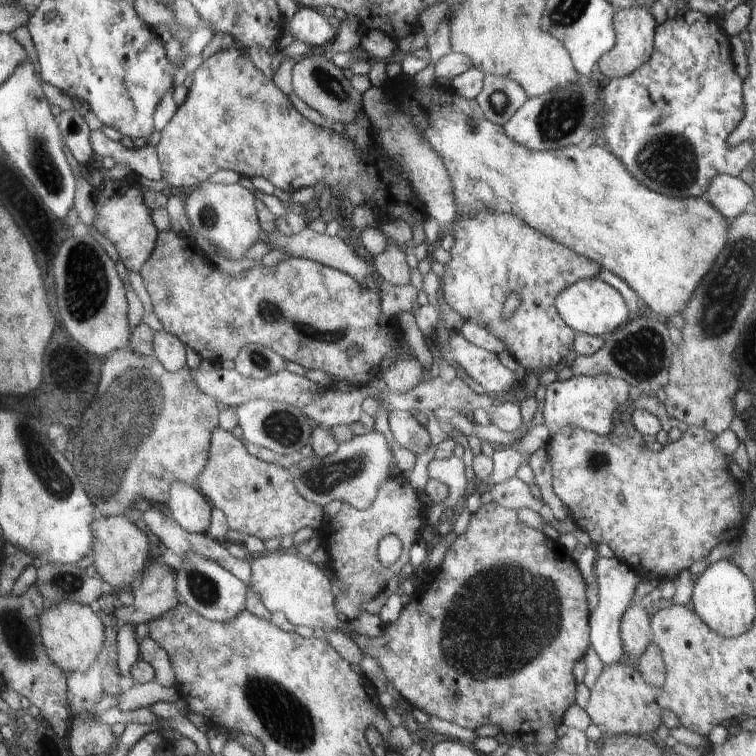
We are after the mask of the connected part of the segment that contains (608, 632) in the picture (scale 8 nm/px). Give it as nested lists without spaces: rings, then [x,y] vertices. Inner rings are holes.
[[[597,556],[593,571],[598,580],[598,604],[590,614],[590,644],[602,665],[612,666],[612,664],[625,660],[626,657],[620,637],[620,626],[624,612],[634,602],[633,596],[641,577],[625,561],[619,560],[617,557]]]

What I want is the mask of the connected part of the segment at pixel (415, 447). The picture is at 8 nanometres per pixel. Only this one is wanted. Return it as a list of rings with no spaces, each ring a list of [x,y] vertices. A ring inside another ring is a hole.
[[[394,407],[390,412],[388,423],[396,447],[406,448],[406,450],[414,453],[416,457],[428,450],[431,437],[427,432],[427,428],[420,424],[410,412]]]

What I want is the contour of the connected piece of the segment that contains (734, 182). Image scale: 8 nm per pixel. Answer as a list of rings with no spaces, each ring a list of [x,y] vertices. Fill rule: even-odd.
[[[718,174],[710,182],[704,195],[708,201],[727,221],[737,218],[736,214],[744,212],[744,208],[754,202],[754,190],[740,180],[738,176]]]

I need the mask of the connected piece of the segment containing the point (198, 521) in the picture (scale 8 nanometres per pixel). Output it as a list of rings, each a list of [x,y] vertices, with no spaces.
[[[174,480],[168,490],[167,504],[178,526],[195,534],[208,533],[214,508],[197,488]]]

